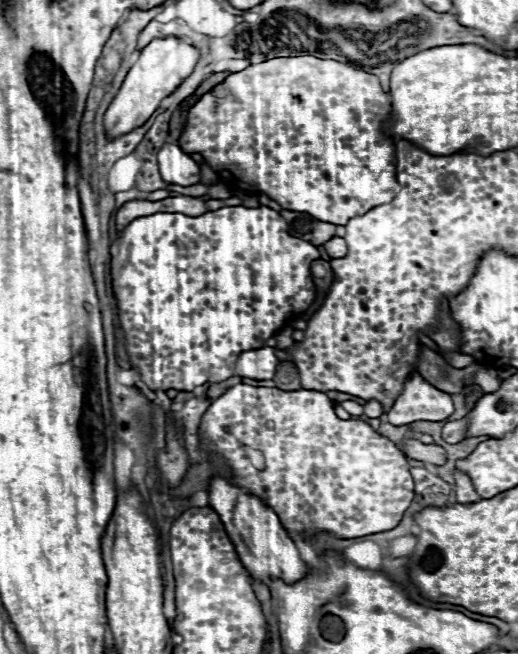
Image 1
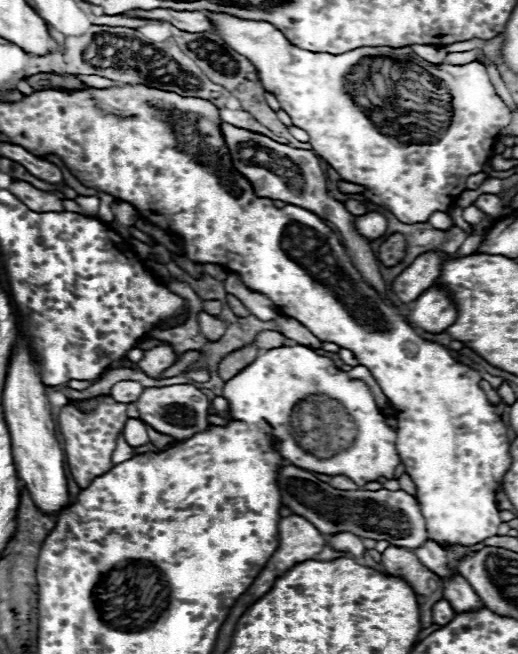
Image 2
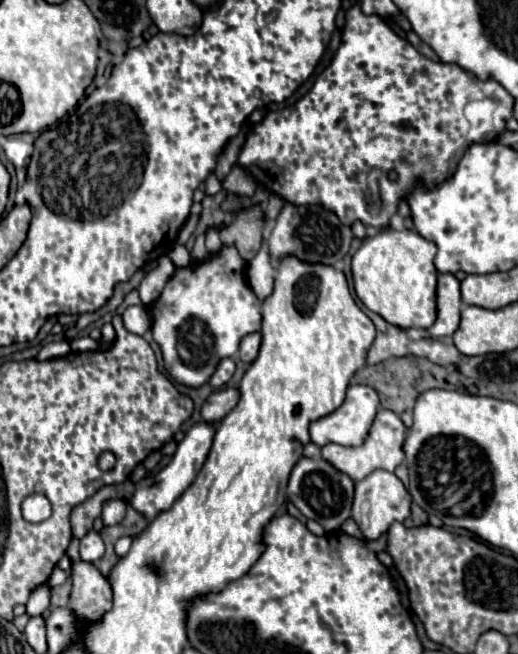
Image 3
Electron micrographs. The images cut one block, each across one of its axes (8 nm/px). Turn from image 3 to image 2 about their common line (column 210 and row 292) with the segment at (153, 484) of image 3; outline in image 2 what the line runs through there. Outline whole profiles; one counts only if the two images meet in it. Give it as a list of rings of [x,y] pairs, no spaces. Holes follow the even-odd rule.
[[[430,286],[424,294],[420,294],[414,302],[414,308],[406,316],[406,322],[414,328],[422,328],[424,332],[440,334],[456,320],[456,308],[436,286]]]

